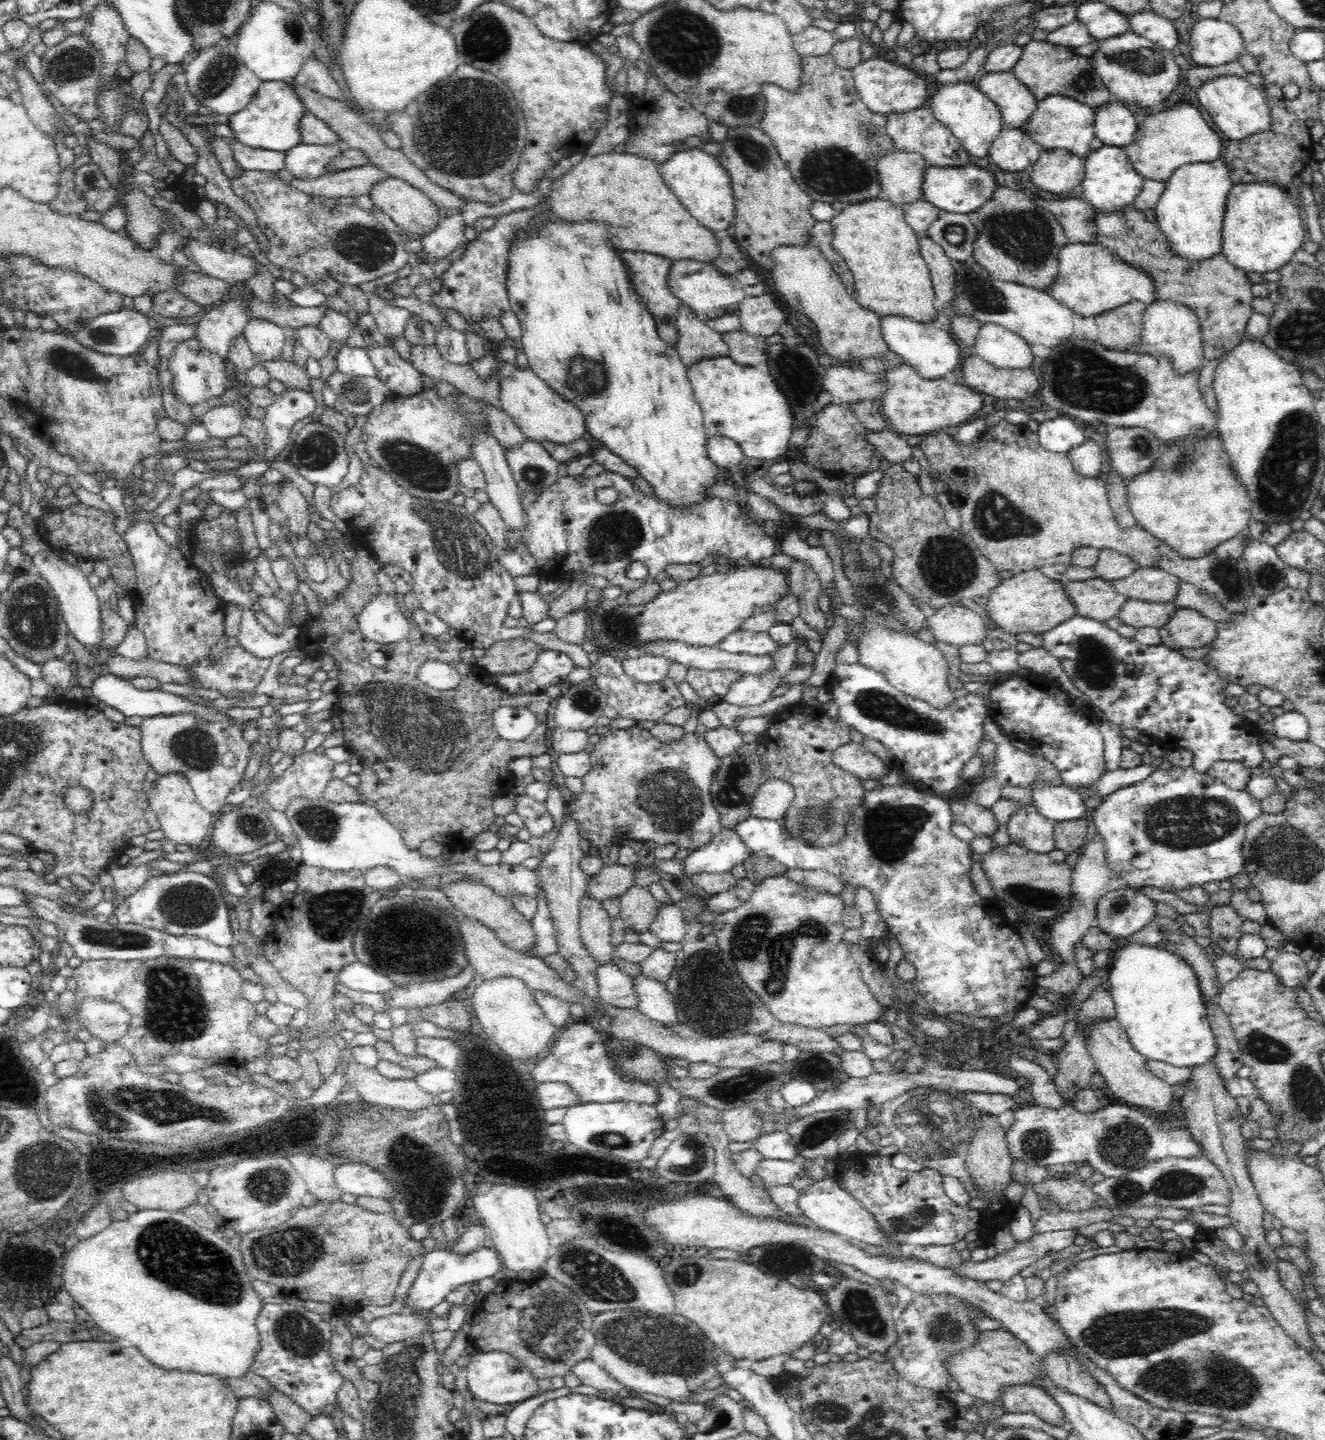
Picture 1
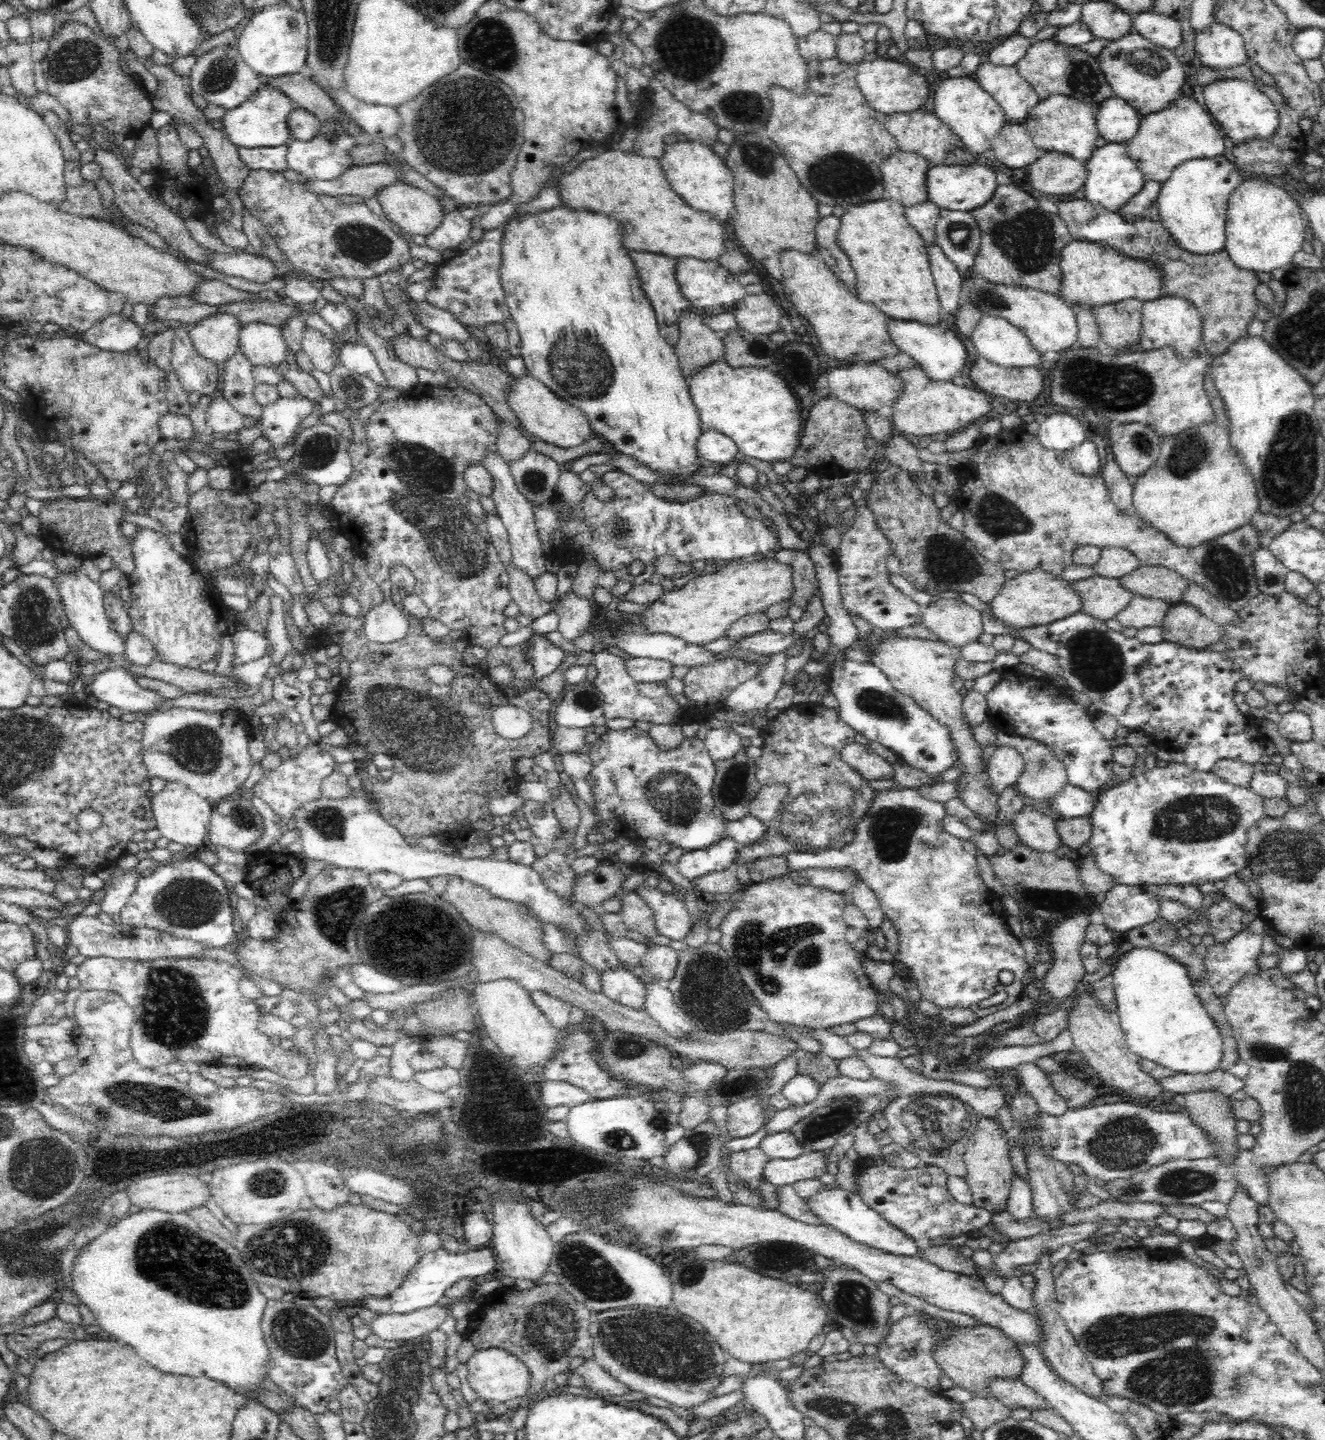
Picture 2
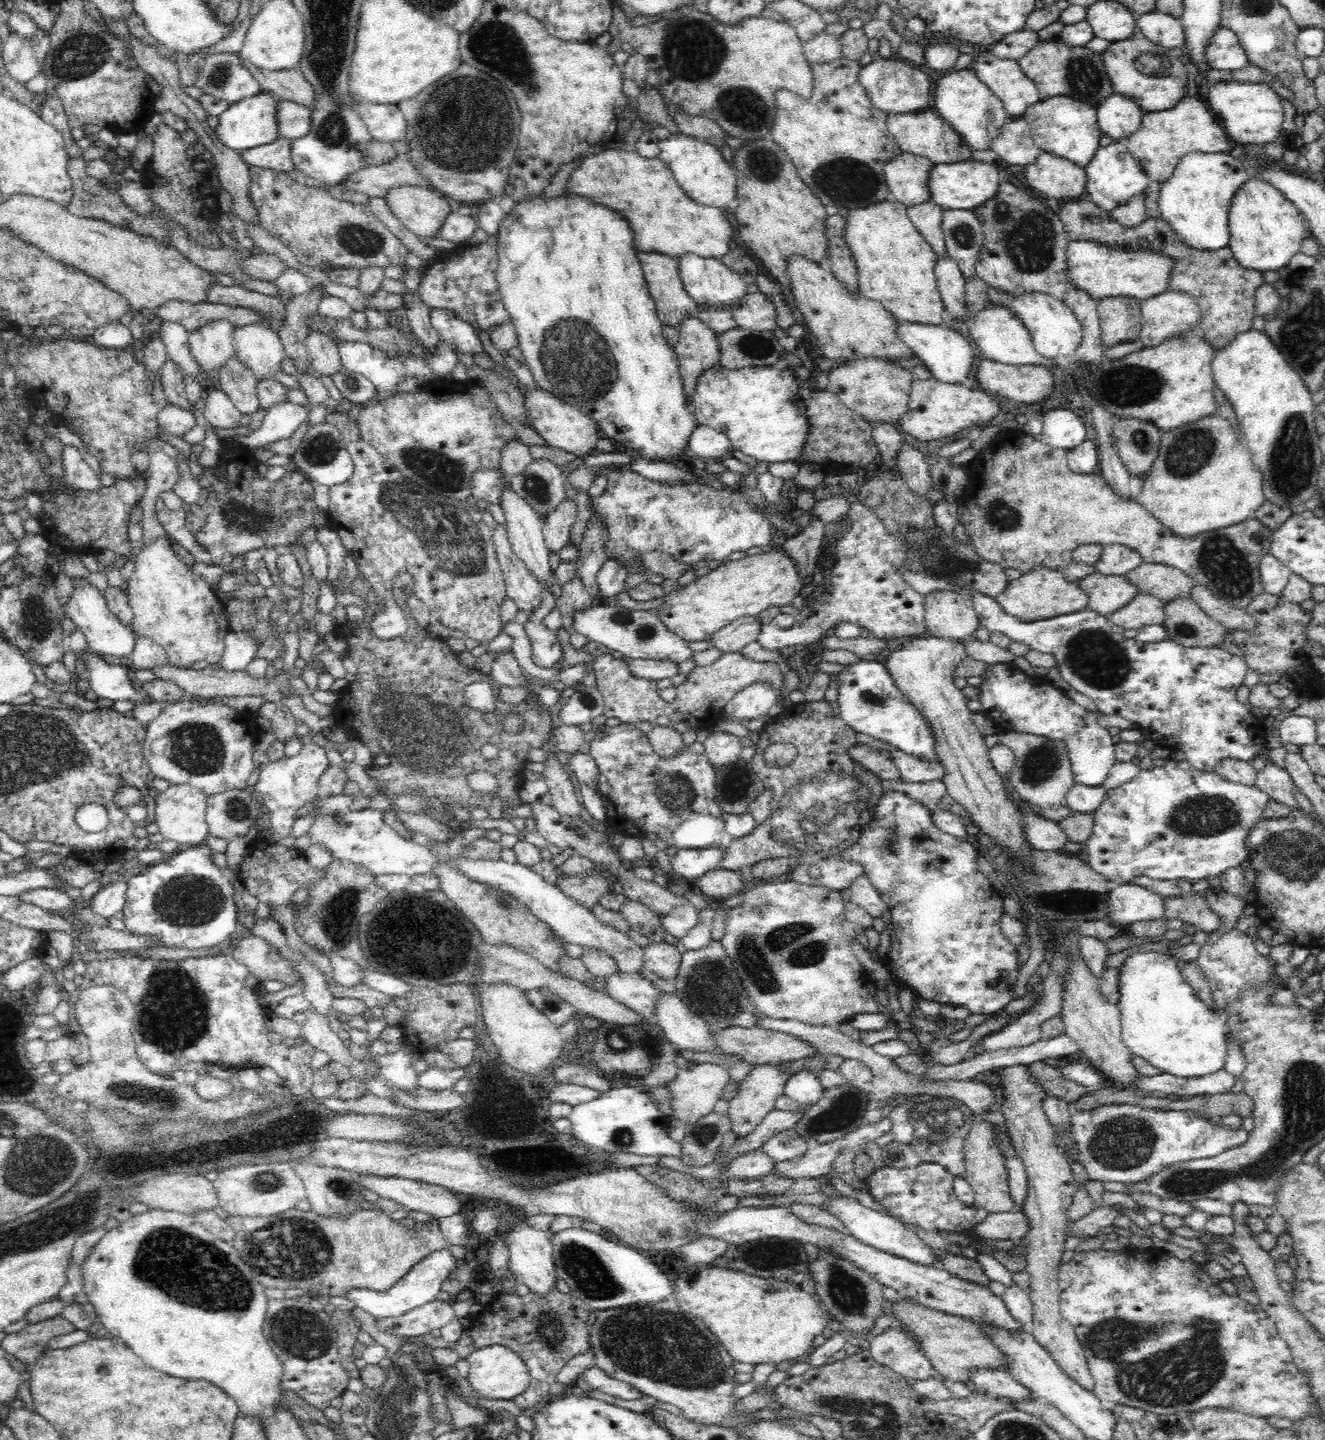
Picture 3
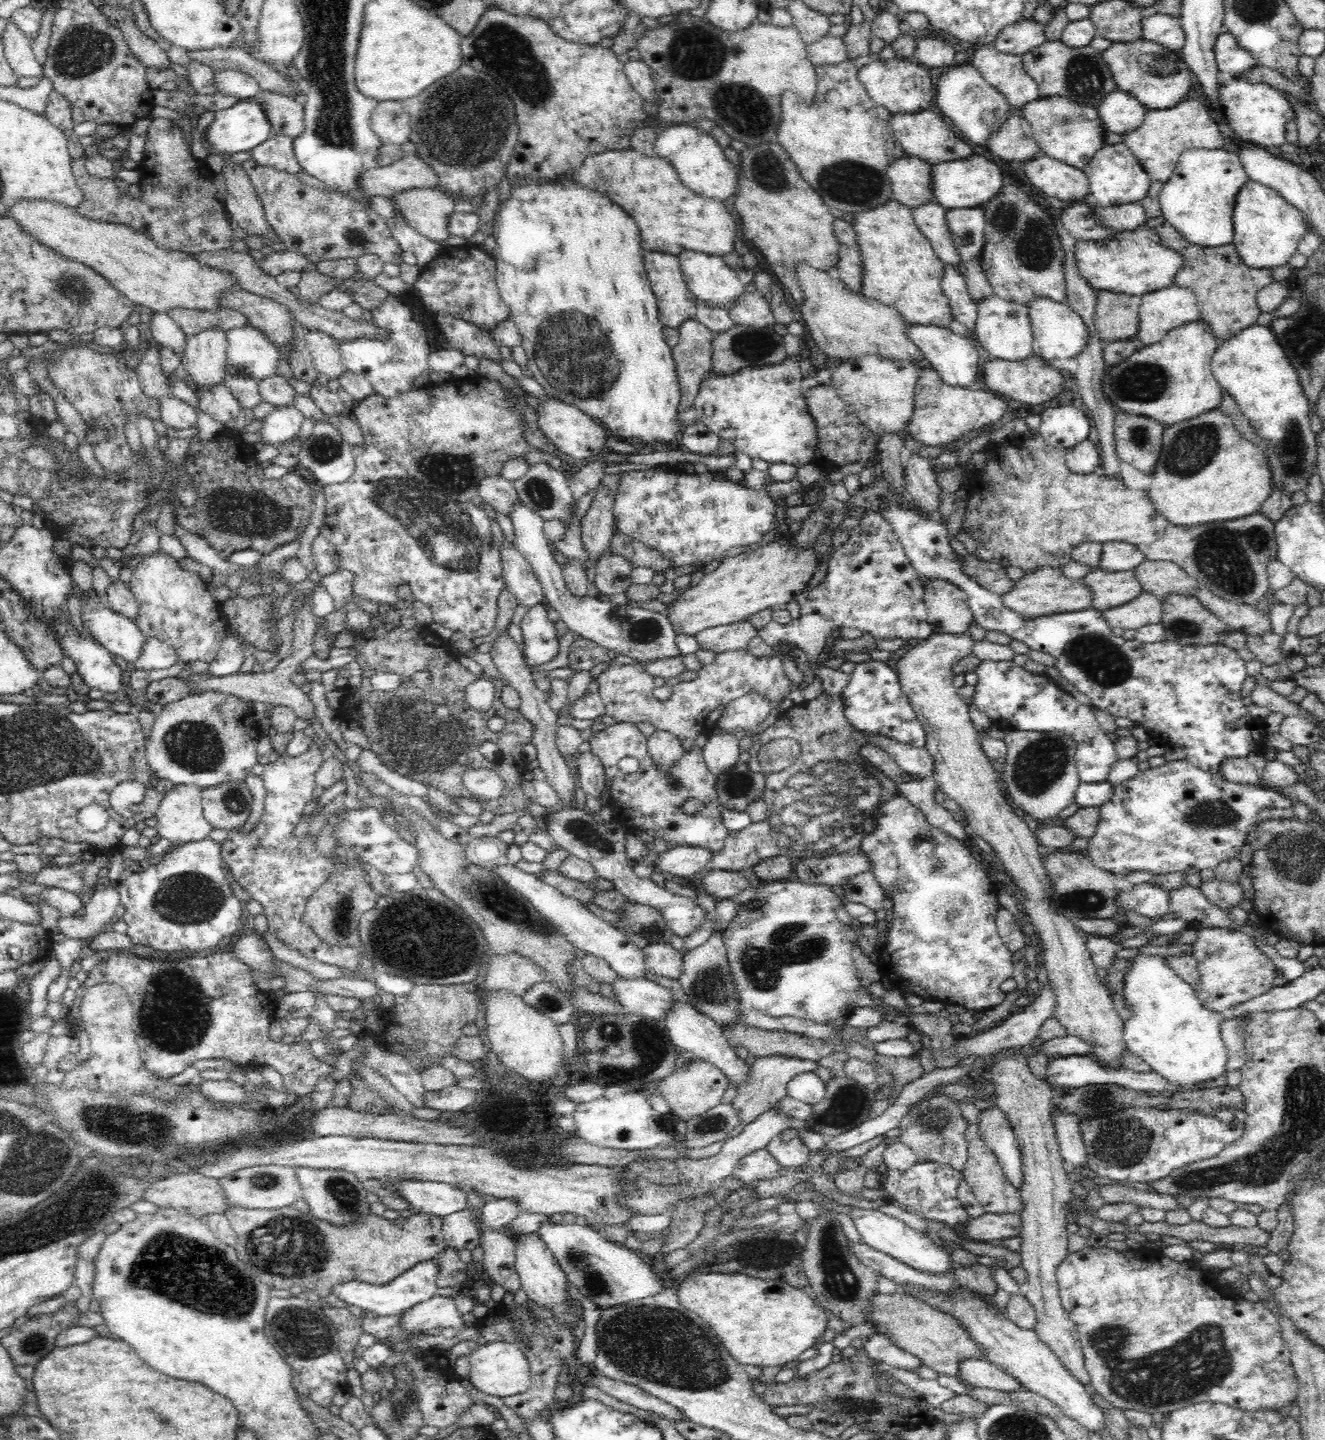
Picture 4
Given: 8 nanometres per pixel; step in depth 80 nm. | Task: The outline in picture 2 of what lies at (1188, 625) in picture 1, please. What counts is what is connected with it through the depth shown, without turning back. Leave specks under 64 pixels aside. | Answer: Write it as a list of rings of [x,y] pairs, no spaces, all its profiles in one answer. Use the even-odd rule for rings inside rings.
[[[1180,602],[1168,609],[1161,629],[1165,641],[1191,649],[1210,649],[1220,640],[1222,626]]]

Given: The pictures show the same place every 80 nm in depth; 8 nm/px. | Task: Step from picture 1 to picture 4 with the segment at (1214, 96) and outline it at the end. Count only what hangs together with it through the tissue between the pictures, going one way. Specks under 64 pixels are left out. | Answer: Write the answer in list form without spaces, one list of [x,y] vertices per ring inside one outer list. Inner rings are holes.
[[[1244,77],[1234,78],[1219,89],[1228,124],[1242,140],[1262,146],[1282,146],[1286,142],[1286,124],[1295,120],[1295,112],[1284,91],[1264,83],[1248,82]]]

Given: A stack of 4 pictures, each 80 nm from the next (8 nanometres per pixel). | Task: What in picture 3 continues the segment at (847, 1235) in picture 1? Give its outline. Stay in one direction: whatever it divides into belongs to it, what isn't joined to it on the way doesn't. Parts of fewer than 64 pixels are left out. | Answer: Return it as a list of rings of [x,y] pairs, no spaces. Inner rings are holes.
[[[830,1198],[826,1213],[836,1216],[845,1224],[851,1237],[856,1238],[857,1241],[863,1242],[865,1245],[872,1246],[876,1250],[906,1258],[910,1262],[926,1264],[927,1266],[936,1266],[938,1263],[938,1250],[928,1246],[922,1238],[918,1238],[914,1230],[909,1230],[898,1222],[896,1218],[888,1217],[888,1214],[880,1214],[880,1212],[876,1212],[872,1208],[862,1206],[854,1198]]]

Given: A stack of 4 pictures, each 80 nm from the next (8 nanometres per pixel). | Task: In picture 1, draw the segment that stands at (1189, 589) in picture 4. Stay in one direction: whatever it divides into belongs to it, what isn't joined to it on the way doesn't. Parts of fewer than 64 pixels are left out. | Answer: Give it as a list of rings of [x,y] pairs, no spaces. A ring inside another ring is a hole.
[[[1139,566],[1130,576],[1111,581],[1121,596],[1146,602],[1173,602],[1180,582],[1178,577],[1154,566]]]

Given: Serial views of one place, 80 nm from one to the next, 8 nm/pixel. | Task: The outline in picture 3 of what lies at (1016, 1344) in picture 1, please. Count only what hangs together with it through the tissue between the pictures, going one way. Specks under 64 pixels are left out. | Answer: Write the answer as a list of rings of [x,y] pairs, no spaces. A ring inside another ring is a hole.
[[[901,1298],[898,1302],[885,1302],[884,1314],[895,1314],[897,1325],[900,1322],[907,1326],[915,1326],[916,1333],[926,1356],[932,1366],[947,1380],[972,1383],[972,1372],[978,1370],[1000,1369],[1000,1372],[1008,1372],[1008,1366],[1012,1364],[1010,1355],[1004,1353],[986,1333],[984,1327],[963,1316],[936,1311],[932,1308],[917,1304],[915,1301]]]

